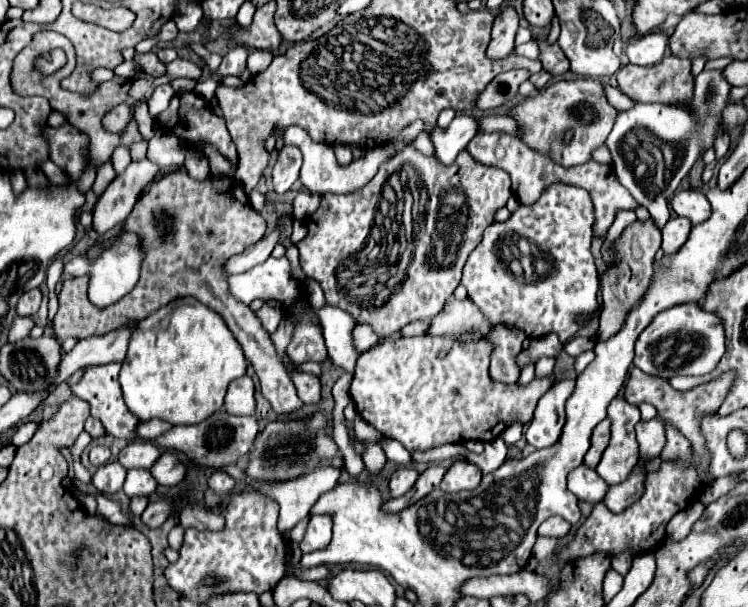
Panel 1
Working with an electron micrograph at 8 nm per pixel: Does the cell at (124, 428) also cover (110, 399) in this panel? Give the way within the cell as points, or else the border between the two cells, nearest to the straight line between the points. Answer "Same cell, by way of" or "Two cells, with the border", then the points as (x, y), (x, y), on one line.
Same cell, by way of (119, 434), (114, 408)

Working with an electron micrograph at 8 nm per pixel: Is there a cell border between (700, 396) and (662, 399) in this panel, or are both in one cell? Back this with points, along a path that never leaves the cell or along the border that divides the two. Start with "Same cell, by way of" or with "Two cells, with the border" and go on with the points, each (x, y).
Same cell, by way of (684, 403)

